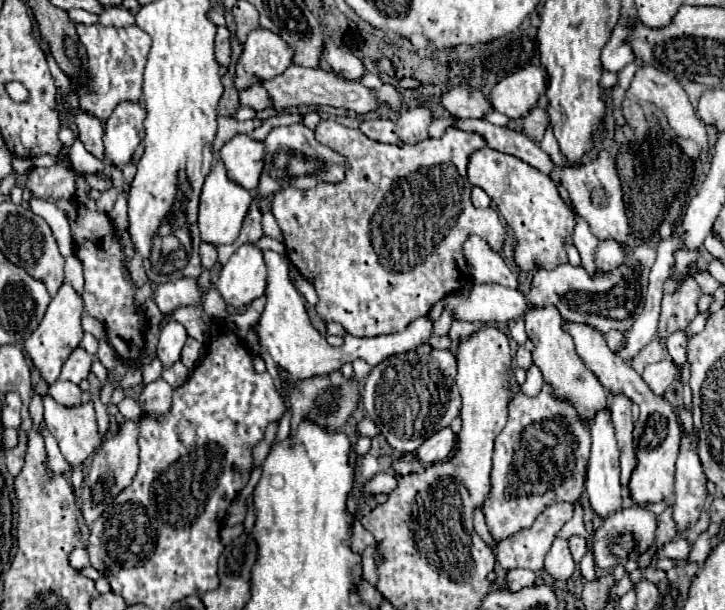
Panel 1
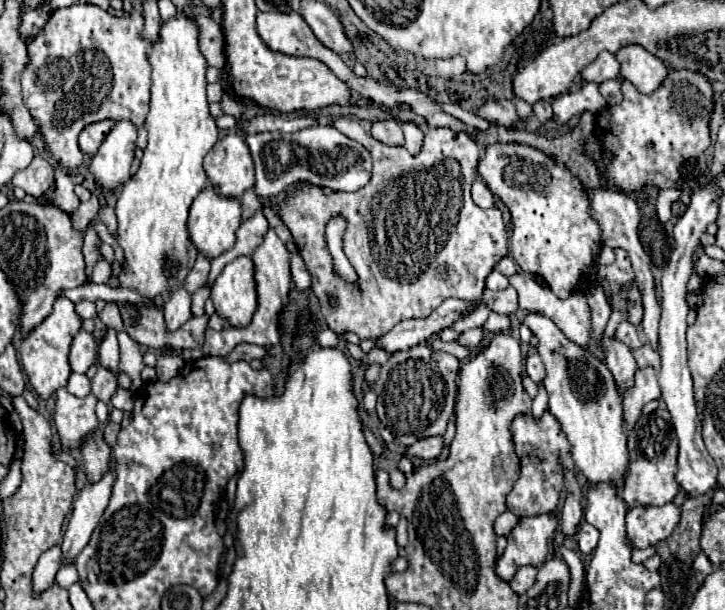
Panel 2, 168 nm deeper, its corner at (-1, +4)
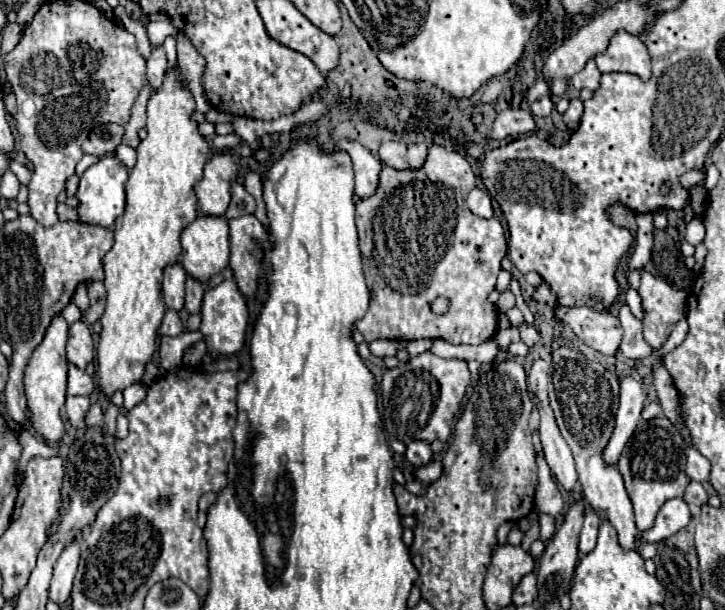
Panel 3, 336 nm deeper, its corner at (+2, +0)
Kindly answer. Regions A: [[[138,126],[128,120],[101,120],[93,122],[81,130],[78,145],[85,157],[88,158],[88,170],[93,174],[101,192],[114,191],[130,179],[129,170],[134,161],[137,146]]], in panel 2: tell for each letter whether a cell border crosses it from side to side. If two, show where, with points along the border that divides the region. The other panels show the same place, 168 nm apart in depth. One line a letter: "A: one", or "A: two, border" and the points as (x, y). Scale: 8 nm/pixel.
A: two, border (115, 121), (96, 151), (88, 158)

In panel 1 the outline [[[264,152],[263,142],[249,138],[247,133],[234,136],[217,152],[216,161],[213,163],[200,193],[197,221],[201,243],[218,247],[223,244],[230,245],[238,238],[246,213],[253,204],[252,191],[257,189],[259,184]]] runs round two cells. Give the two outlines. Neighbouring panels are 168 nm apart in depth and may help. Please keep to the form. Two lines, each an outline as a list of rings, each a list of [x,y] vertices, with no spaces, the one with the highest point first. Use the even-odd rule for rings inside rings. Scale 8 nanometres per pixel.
[[[240,133],[224,144],[217,152],[216,160],[223,164],[230,181],[252,192],[259,184],[264,152],[263,142]]]
[[[218,160],[213,163],[200,193],[198,209],[198,231],[201,243],[220,246],[232,244],[238,238],[243,221],[253,204],[253,193],[242,188],[227,177],[223,164]]]

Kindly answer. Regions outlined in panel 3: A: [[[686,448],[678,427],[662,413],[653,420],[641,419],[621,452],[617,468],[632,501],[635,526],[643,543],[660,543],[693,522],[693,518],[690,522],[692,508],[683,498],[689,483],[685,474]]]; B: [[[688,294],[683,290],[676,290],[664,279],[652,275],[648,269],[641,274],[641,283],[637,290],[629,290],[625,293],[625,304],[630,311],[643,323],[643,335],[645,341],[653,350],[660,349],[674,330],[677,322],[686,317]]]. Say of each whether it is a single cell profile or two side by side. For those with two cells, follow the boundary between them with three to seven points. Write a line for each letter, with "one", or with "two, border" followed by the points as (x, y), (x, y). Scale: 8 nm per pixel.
A: two, border (682, 497), (672, 497), (669, 499), (658, 510), (653, 525), (641, 533)
B: two, border (635, 290), (641, 298), (642, 319)

